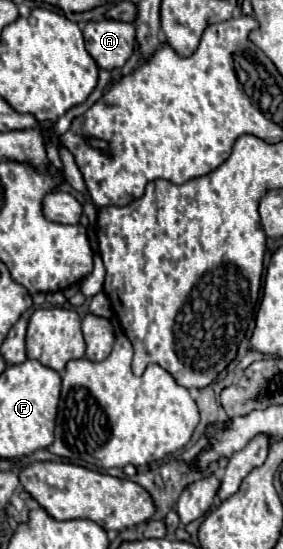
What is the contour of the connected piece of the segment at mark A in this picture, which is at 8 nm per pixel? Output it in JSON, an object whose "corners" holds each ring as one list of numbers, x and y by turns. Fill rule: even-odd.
{"corners":[[102,19,90,21,84,27,86,51,102,69,118,69,130,59,136,41,136,29,132,23]]}

